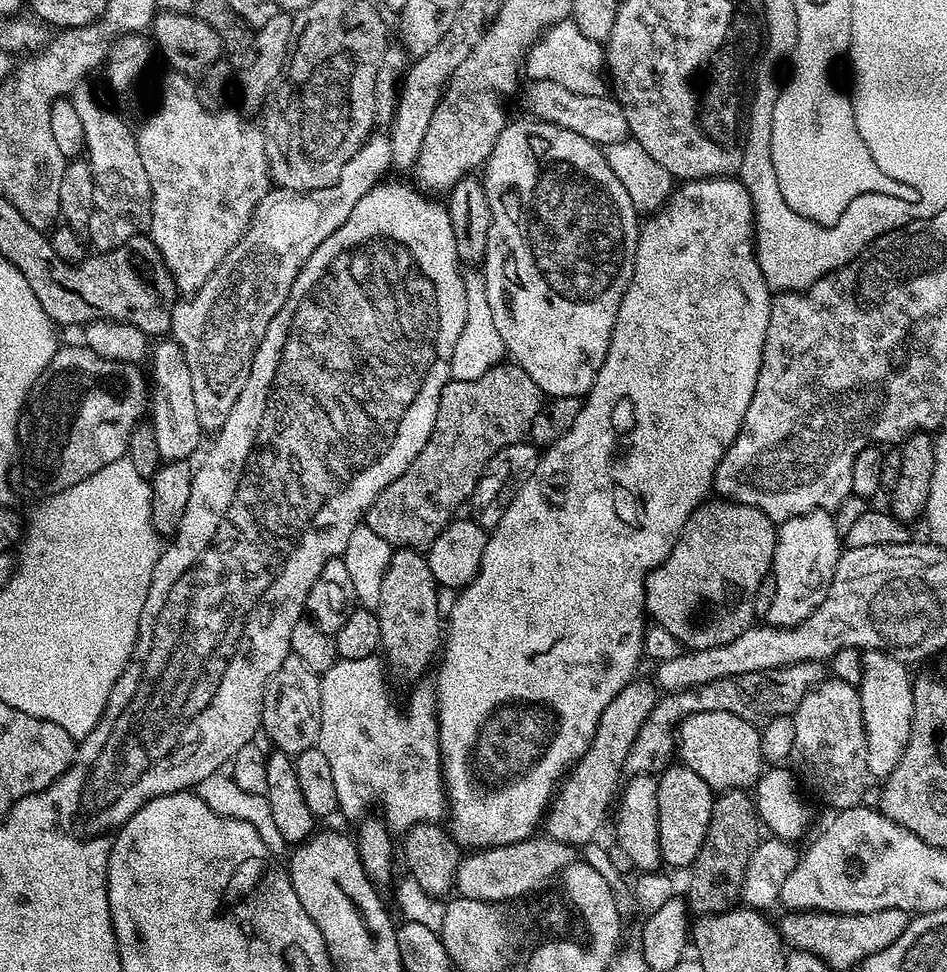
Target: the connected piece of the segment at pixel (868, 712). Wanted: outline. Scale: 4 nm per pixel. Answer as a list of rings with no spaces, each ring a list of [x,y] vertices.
[[[865,651],[862,656],[862,667],[858,687],[860,701],[862,702],[862,718],[866,726],[866,766],[869,777],[883,778],[889,776],[898,766],[902,754],[908,745],[908,739],[912,733],[912,715],[914,714],[914,698],[912,697],[913,677],[908,676],[909,669],[898,658],[894,658],[885,652]]]

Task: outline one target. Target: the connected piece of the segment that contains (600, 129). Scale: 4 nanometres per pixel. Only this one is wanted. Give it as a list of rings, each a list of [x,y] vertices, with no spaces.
[[[549,80],[535,81],[528,87],[526,104],[532,110],[531,115],[537,119],[573,130],[597,146],[607,146],[629,137],[624,108],[613,97],[574,94],[566,87]]]

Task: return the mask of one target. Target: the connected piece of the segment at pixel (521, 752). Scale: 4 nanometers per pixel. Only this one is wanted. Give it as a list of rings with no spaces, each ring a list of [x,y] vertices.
[[[713,178],[681,183],[668,201],[641,223],[634,254],[634,270],[626,294],[618,306],[608,357],[602,362],[591,390],[581,403],[578,418],[574,418],[574,426],[570,426],[570,430],[566,430],[558,442],[546,449],[534,474],[526,478],[526,482],[517,490],[516,497],[508,501],[498,526],[491,529],[478,574],[457,595],[454,610],[446,620],[446,635],[442,640],[442,655],[438,660],[440,669],[436,672],[434,691],[440,735],[440,767],[444,770],[447,815],[450,817],[446,828],[461,849],[500,847],[531,837],[537,831],[535,828],[541,827],[558,785],[591,746],[602,712],[610,705],[610,700],[637,675],[636,667],[644,656],[644,584],[648,574],[670,554],[692,511],[705,503],[714,474],[726,450],[730,450],[738,430],[742,430],[746,410],[750,410],[750,398],[754,398],[754,386],[758,386],[758,370],[762,366],[766,326],[770,326],[774,296],[762,278],[762,270],[756,261],[755,218],[750,194],[739,179]]]

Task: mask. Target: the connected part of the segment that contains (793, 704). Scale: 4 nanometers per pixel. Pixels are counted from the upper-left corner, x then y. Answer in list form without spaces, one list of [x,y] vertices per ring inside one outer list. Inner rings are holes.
[[[808,661],[786,668],[772,668],[766,672],[747,672],[746,675],[716,679],[694,691],[704,692],[704,700],[712,704],[712,712],[716,712],[716,704],[720,704],[720,712],[737,714],[744,721],[762,726],[776,717],[795,713],[805,693],[825,679],[826,670],[824,672],[823,668],[825,670],[819,661]]]

